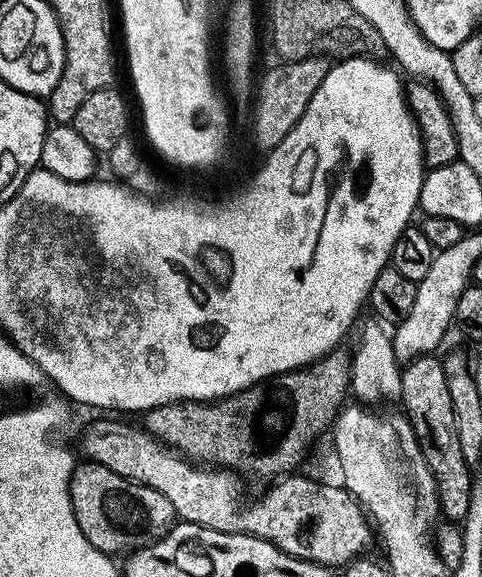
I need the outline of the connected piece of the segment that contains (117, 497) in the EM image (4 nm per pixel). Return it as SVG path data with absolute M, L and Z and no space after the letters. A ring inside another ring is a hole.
M89 460L76 464L71 473L71 502L85 539L89 539L93 547L108 555L116 555L115 553L123 555L132 549L140 549L142 545L151 545L155 541L160 541L177 521L173 504L169 503L169 499L161 491L123 478L109 468Z

